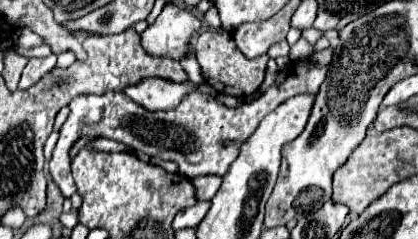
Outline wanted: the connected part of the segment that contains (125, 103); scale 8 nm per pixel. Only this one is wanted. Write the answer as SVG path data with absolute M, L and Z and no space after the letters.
M295 61L279 71L275 83L261 95L251 101L245 101L237 107L227 107L219 103L216 97L205 95L201 91L189 93L181 101L177 109L171 111L145 111L135 101L131 101L125 93L105 93L105 95L77 95L71 101L69 119L61 127L59 141L53 149L53 157L49 161L49 171L53 181L59 185L65 197L71 197L77 191L77 185L71 177L71 157L69 149L81 135L91 137L109 137L125 143L133 151L147 153L151 157L167 159L177 163L179 173L187 179L199 175L219 175L223 177L231 165L231 161L239 155L241 143L257 129L261 119L271 113L279 103L297 95L297 93L317 93L321 83L327 77L327 65L321 69L311 61Z

